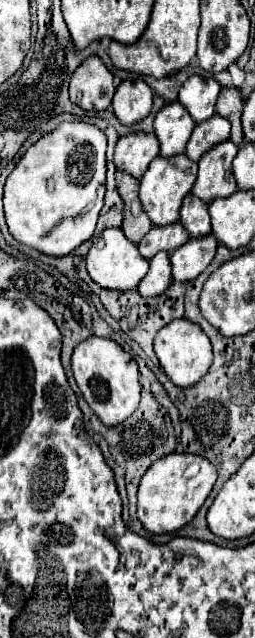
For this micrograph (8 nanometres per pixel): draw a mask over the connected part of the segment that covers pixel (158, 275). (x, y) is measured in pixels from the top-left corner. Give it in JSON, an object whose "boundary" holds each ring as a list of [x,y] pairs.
{"boundary":[[[158,252],[154,258],[150,258],[150,270],[138,284],[138,292],[142,296],[158,296],[166,286],[172,282],[172,266],[166,252]]]}

